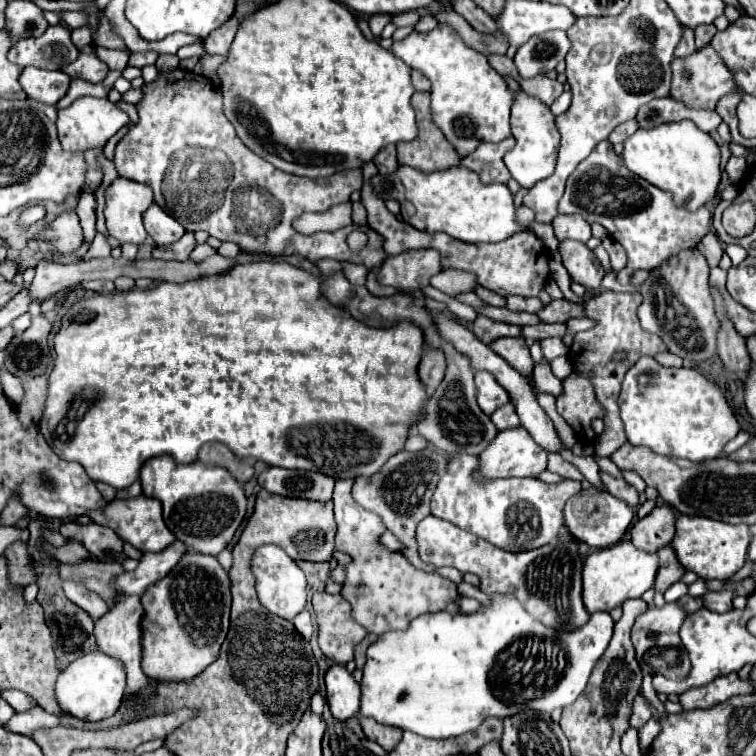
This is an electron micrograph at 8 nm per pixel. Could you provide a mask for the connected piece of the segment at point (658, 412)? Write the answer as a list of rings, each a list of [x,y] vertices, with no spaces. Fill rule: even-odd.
[[[651,356],[639,358],[639,362],[635,362],[625,374],[619,394],[619,408],[627,440],[635,446],[647,446],[661,456],[685,458],[691,462],[711,460],[715,456],[721,456],[723,446],[739,432],[739,424],[733,416],[733,410],[729,408],[725,396],[715,384],[711,384],[695,368],[665,368],[659,366]]]

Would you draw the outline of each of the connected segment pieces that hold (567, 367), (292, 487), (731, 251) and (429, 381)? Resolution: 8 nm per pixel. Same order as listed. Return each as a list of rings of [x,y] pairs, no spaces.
[[[563,356],[563,358],[555,358],[555,360],[551,362],[551,372],[563,382],[563,380],[567,380],[567,378],[571,376],[573,366],[571,366],[571,362],[569,362],[567,356]]]
[[[273,466],[259,474],[259,484],[267,492],[279,494],[285,498],[305,498],[305,500],[329,502],[335,480],[321,472],[285,470],[285,468]]]
[[[733,244],[733,246],[725,246],[725,254],[731,258],[733,266],[741,264],[741,262],[747,258],[747,250],[745,250],[743,246],[739,246],[739,244]]]
[[[427,350],[419,362],[419,380],[423,382],[427,394],[433,394],[445,374],[443,354],[439,350]]]

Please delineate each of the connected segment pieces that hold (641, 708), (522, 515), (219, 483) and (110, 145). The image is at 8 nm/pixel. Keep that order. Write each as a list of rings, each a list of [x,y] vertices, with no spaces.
[[[639,694],[639,698],[635,698],[635,714],[631,714],[631,726],[641,728],[649,718],[651,718],[651,704],[643,694]]]
[[[463,452],[449,454],[447,460],[447,472],[431,498],[431,516],[445,518],[509,552],[523,552],[549,544],[565,526],[565,502],[581,490],[581,482],[575,480],[563,480],[563,484],[545,484],[537,478],[477,480],[473,472],[479,468],[479,456]]]
[[[161,454],[155,458],[149,458],[143,464],[141,470],[141,486],[143,494],[161,500],[163,504],[163,520],[167,528],[175,534],[179,542],[187,546],[187,550],[195,550],[199,554],[207,556],[219,556],[227,544],[233,540],[237,528],[241,526],[245,512],[247,512],[247,496],[243,492],[243,486],[221,466],[207,466],[203,462],[191,462],[191,464],[177,464],[169,454]]]
[[[125,126],[125,128],[123,128],[123,130],[119,130],[119,132],[117,132],[117,134],[113,136],[113,138],[109,138],[109,140],[107,140],[107,144],[105,144],[103,152],[105,152],[105,156],[107,156],[107,158],[109,158],[111,162],[113,162],[113,154],[115,154],[115,146],[117,146],[117,142],[119,142],[119,140],[123,138],[123,134],[125,134],[127,130],[129,130],[129,126]]]

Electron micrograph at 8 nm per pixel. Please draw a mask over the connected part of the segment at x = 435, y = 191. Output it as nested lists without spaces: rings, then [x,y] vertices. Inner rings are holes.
[[[399,166],[399,170],[391,176],[381,176],[381,174],[375,176],[371,184],[379,194],[379,198],[397,200],[401,204],[403,220],[417,230],[429,234],[445,232],[457,240],[471,242],[471,244],[501,242],[517,232],[531,230],[543,240],[547,250],[550,252],[559,250],[559,240],[555,238],[551,224],[531,222],[529,226],[521,226],[515,218],[517,208],[513,204],[513,194],[509,192],[509,188],[499,182],[483,184],[481,178],[465,166],[453,166],[437,172],[421,172],[411,166]]]

